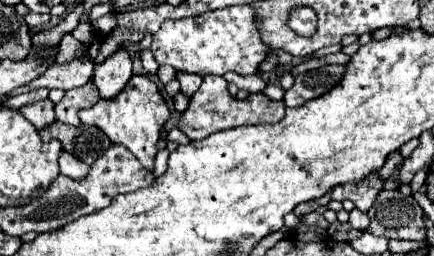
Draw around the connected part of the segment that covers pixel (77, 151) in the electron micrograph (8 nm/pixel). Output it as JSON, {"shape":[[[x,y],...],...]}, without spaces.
{"shape":[[[54,123],[52,127],[46,127],[40,131],[40,137],[44,141],[50,139],[58,139],[64,147],[64,151],[68,151],[70,155],[74,155],[76,159],[92,165],[92,161],[96,161],[96,157],[104,155],[108,151],[108,147],[112,145],[110,139],[96,127],[88,127],[88,125],[64,125],[64,123]]]}

